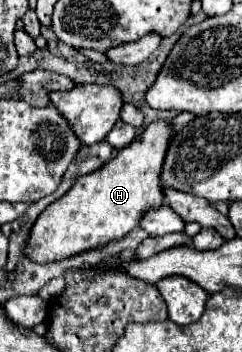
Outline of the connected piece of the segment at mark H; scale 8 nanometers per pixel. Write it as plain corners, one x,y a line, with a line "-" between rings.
157,120
149,124
129,146
121,148
117,156
101,166
101,170
77,178
65,196
49,204
39,214
37,222
33,224
33,232
29,234
29,246
25,246
29,258
33,258
37,264
47,264
81,254
97,244
123,238
139,224
147,210
161,208
163,192
159,172
163,168
171,134
173,130
169,122

